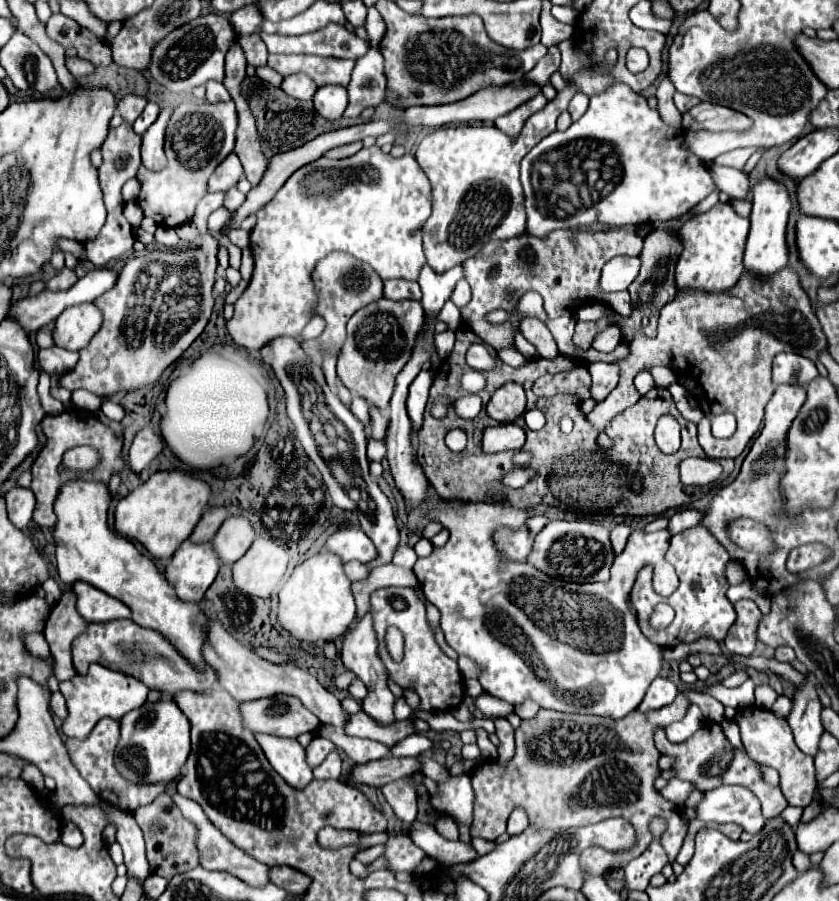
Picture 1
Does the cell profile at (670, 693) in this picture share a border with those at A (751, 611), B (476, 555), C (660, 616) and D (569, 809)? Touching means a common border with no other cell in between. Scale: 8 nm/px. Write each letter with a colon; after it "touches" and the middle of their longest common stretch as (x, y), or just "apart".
A: apart
B: touches (647, 690)
C: apart
D: touches (660, 707)

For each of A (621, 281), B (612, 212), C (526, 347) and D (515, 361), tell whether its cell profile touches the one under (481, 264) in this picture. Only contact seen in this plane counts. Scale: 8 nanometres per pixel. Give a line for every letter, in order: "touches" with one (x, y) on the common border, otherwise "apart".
A: touches (601, 272)
B: touches (554, 231)
C: touches (513, 338)
D: touches (505, 347)

